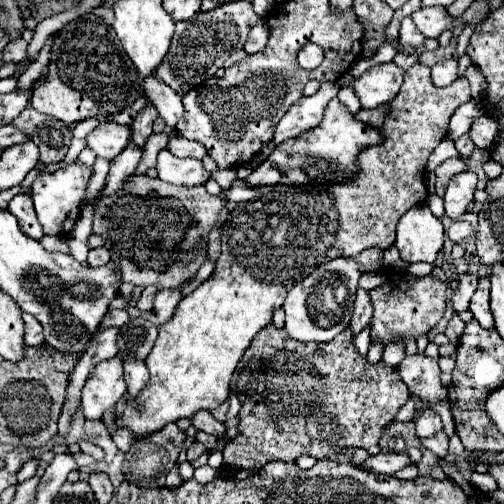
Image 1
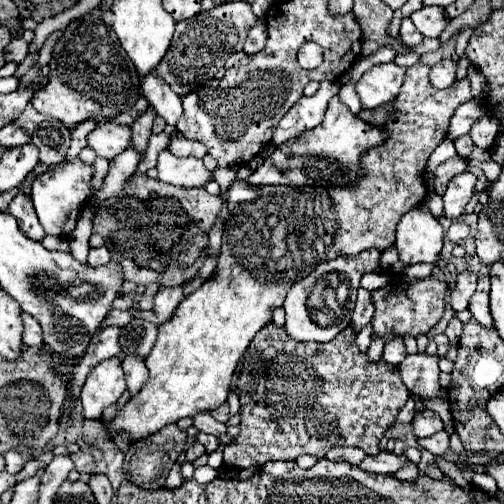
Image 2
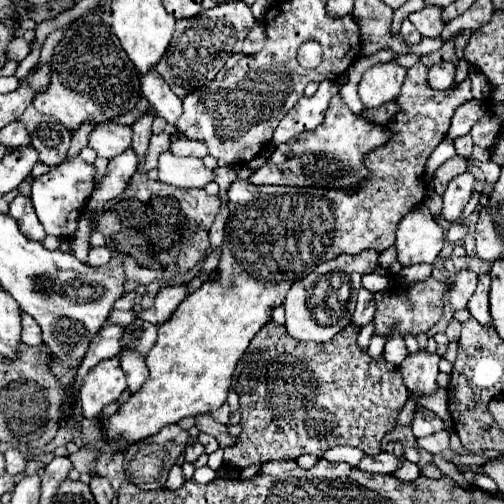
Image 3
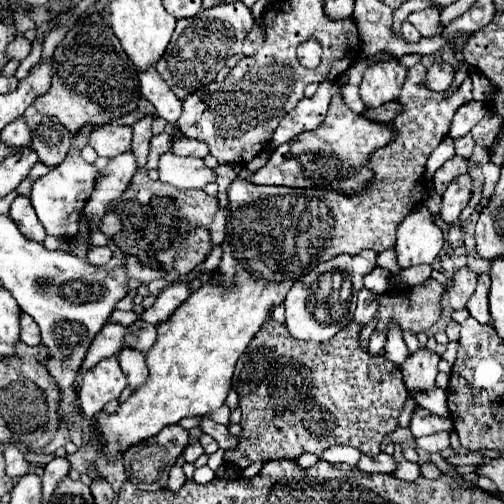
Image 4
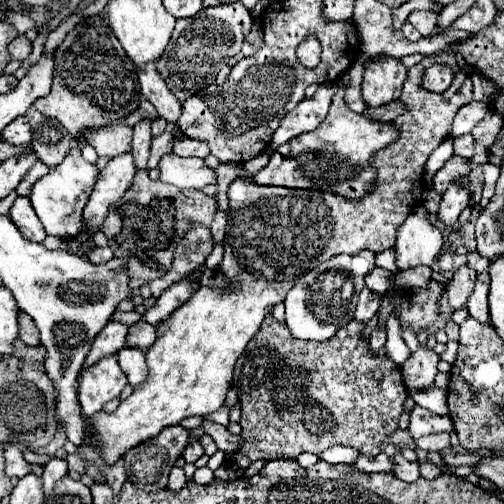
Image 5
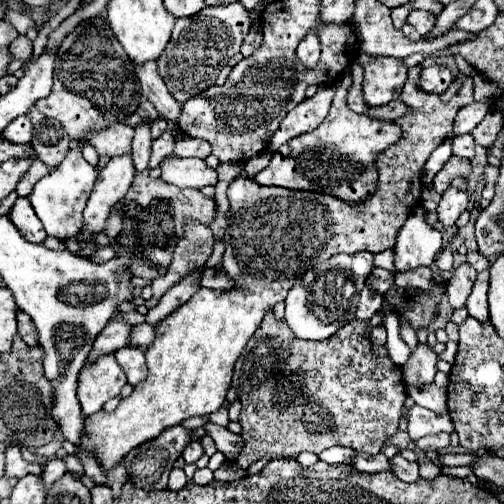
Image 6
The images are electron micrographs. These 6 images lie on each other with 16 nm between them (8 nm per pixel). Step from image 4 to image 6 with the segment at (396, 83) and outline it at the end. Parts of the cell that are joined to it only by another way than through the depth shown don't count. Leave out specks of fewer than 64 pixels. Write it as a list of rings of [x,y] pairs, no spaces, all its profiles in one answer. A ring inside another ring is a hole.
[[[360,52],[356,64],[364,70],[364,98],[370,106],[384,106],[400,98],[404,82],[408,80],[408,68],[400,58],[368,56]]]

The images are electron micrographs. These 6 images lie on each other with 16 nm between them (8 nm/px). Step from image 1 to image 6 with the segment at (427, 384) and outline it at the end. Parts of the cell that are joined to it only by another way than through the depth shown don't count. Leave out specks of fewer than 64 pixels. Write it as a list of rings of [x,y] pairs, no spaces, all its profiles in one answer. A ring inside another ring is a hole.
[[[418,344],[408,362],[402,366],[406,386],[426,386],[434,382],[438,356],[428,344]]]

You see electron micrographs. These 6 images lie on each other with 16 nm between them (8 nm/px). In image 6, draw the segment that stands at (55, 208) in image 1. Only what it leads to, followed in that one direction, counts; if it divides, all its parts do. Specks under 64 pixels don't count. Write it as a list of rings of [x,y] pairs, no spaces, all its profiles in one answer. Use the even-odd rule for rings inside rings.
[[[74,146],[60,166],[52,168],[48,176],[44,176],[40,182],[36,182],[36,186],[28,198],[32,202],[36,216],[44,224],[44,230],[48,236],[54,236],[58,240],[66,240],[66,238],[76,236],[80,232],[82,210],[86,206],[86,200],[92,192],[96,178],[98,178],[98,168],[90,166],[82,158],[82,150],[78,146]]]

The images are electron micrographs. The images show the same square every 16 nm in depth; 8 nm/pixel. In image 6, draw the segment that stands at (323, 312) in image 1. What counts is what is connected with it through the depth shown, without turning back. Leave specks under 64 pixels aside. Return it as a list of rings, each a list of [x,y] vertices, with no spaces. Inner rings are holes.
[[[362,252],[362,256],[336,254],[310,268],[302,278],[296,280],[286,296],[286,322],[290,330],[304,340],[326,340],[336,334],[336,330],[354,318],[360,288],[366,286],[366,278],[370,276],[372,268],[374,262],[370,252]]]

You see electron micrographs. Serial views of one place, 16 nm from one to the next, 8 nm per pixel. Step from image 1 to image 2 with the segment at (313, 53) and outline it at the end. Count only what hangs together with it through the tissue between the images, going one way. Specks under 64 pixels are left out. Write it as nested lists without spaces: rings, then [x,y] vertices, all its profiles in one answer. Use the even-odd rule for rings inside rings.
[[[316,42],[302,44],[298,52],[298,62],[302,68],[308,68],[308,70],[316,68],[322,62],[322,48]]]

